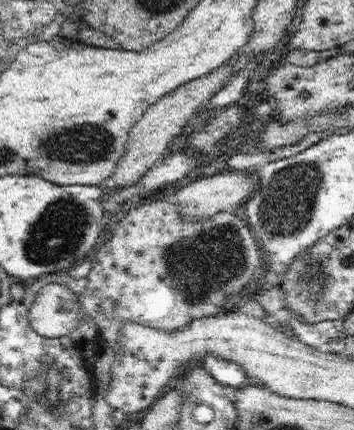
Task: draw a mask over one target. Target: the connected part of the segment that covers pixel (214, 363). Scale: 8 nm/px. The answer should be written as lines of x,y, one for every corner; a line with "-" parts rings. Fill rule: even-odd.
212,353
204,356
202,365
199,368
208,370
219,384
230,391
240,388
240,386
246,386
250,382
246,371
239,364

